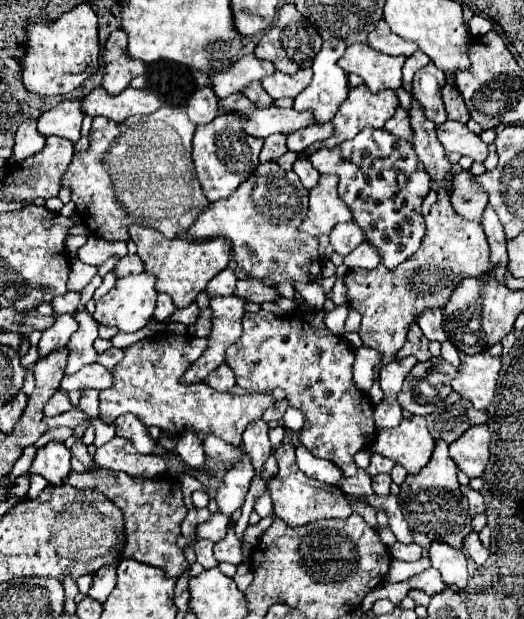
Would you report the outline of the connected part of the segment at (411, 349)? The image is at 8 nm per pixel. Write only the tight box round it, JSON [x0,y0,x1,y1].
[396,324,432,362]

